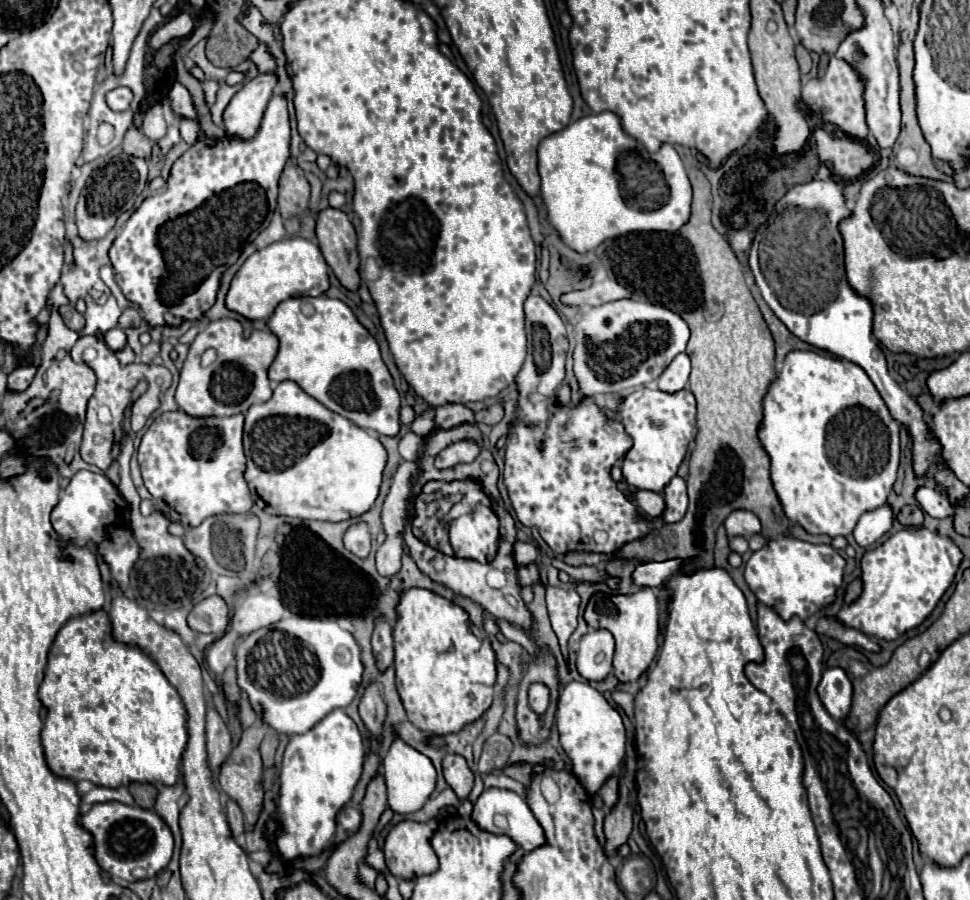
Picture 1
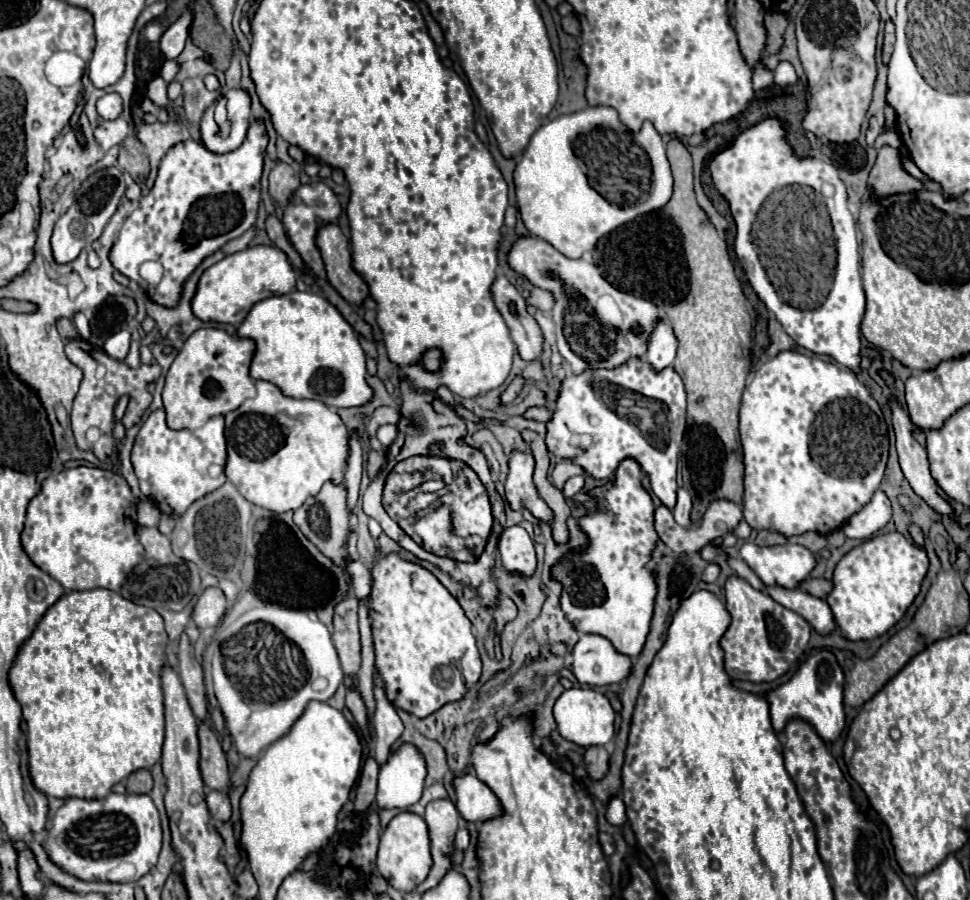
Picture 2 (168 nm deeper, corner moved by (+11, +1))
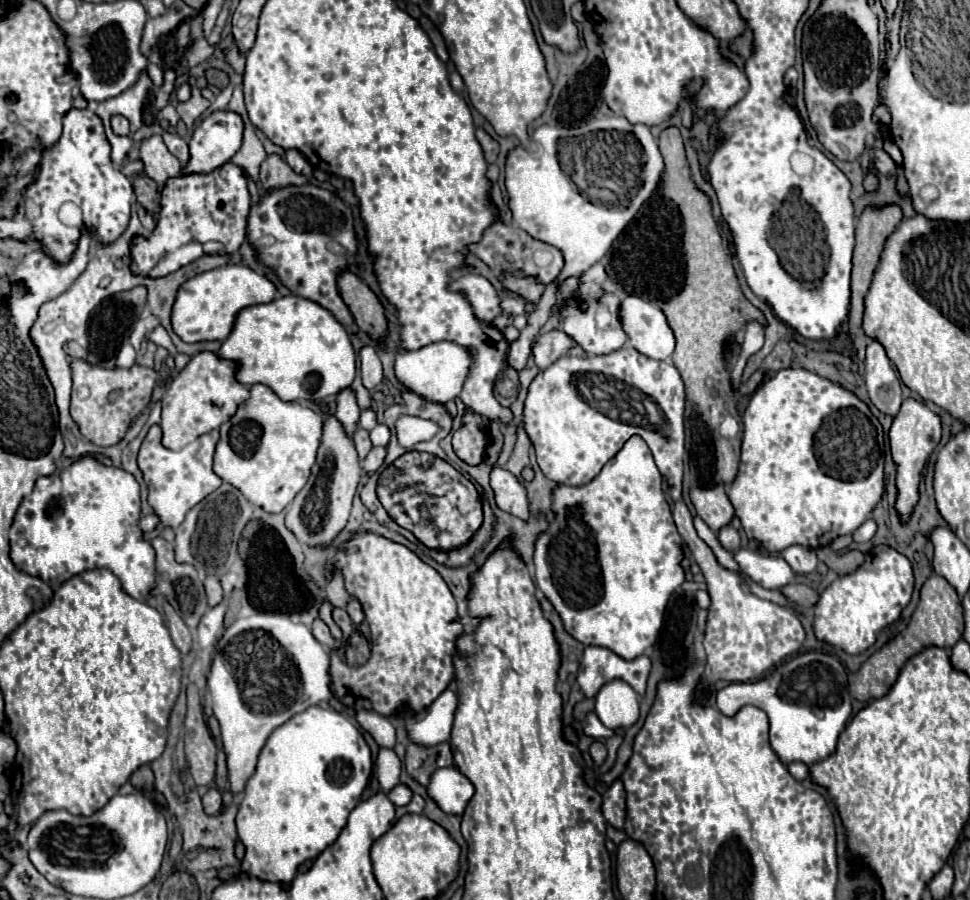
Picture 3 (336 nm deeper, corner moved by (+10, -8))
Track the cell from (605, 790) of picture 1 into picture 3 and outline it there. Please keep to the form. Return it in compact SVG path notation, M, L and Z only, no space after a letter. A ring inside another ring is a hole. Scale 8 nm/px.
M595 740L595 742L591 744L589 752L591 752L591 758L595 760L595 764L601 766L603 760L605 760L605 756L607 756L607 748L605 748L605 744L603 744L601 740Z

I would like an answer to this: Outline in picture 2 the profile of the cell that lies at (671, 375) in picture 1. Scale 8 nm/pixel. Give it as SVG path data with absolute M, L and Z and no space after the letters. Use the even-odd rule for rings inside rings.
M662 319L650 337L650 345L648 345L648 353L646 353L646 361L652 365L654 371L672 367L672 363L676 359L676 343L678 341L672 333L672 327L668 325L666 319Z

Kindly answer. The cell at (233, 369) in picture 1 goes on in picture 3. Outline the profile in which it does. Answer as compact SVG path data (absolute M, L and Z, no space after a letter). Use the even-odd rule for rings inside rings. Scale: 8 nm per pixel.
M201 352L191 358L191 362L169 384L161 400L161 428L165 448L181 450L197 436L219 428L235 414L235 410L249 398L249 388L235 380L235 370L235 362L221 360L213 352Z

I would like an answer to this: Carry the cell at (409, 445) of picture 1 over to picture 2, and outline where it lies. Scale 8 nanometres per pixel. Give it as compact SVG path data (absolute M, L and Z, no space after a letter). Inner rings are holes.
M382 425L378 427L378 441L384 445L384 447L390 447L394 441L396 441L396 425Z

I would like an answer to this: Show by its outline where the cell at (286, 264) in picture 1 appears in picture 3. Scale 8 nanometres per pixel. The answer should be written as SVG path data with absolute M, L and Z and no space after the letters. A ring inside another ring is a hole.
M227 264L203 274L189 278L177 290L177 300L173 302L171 328L187 344L203 340L225 340L233 328L235 316L241 308L251 304L271 302L275 298L275 286L261 274L253 272L243 264Z

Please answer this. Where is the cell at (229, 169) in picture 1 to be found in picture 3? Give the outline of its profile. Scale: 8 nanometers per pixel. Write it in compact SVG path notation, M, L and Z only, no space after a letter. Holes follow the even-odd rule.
M231 162L209 174L189 174L167 180L161 192L161 212L153 234L149 238L133 238L133 272L149 274L153 278L167 276L201 258L203 244L209 240L223 242L227 254L237 252L245 240L249 206L251 196L247 190L247 178L243 170Z

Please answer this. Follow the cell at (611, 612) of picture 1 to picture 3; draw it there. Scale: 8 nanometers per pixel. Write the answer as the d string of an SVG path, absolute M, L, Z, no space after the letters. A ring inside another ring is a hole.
M631 436L621 452L617 452L617 456L613 456L613 460L609 460L603 470L589 482L583 486L565 486L565 484L557 484L551 492L551 512L553 512L553 520L549 522L549 528L545 532L541 532L537 536L535 542L535 554L533 554L533 574L535 574L535 582L537 586L541 586L541 592L545 594L545 598L553 604L553 608L559 612L565 630L577 638L579 642L583 642L585 646L593 644L593 646L603 646L609 648L613 652L617 652L621 658L625 660L633 660L645 652L649 652L649 648L655 644L657 634L661 630L663 624L663 614L665 608L669 604L671 594L685 582L685 570L681 568L681 560L685 558L685 550L683 550L683 540L675 528L673 522L673 512L671 512L671 504L663 492L663 478L661 472L653 460L653 454L649 450L649 446L645 444L645 440L641 440L641 436Z

